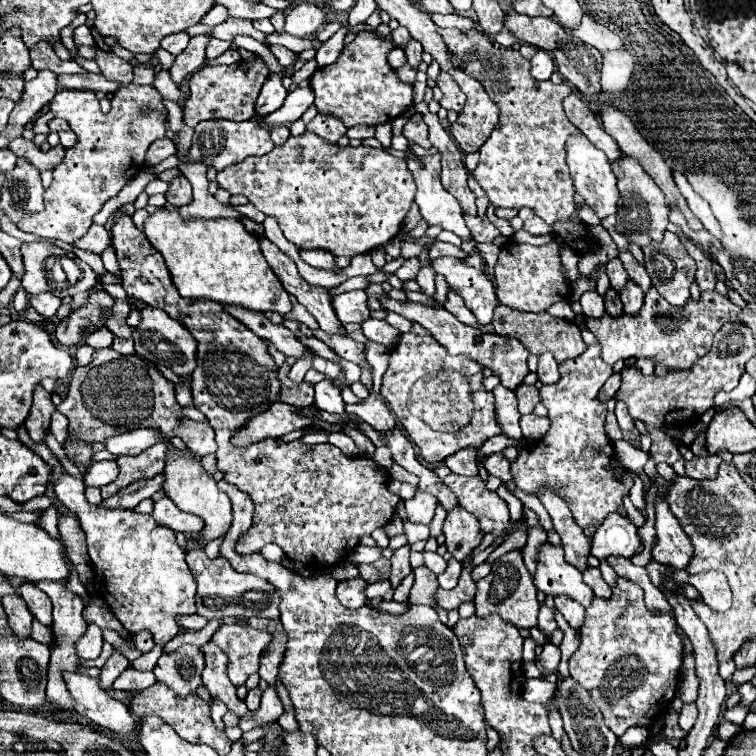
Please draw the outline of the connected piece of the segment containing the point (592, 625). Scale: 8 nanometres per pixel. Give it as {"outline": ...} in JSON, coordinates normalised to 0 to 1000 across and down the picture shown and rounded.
{"outline":[[[819,765],[806,794],[787,791],[774,807],[774,820],[766,833],[769,852],[763,862],[753,870],[755,897],[763,899],[779,918],[784,931],[795,939],[800,958],[813,974],[821,974],[835,960],[858,960],[861,952],[882,937],[896,921],[896,899],[903,873],[903,852],[893,836],[890,815],[864,812],[851,799],[851,783],[843,772]]]}

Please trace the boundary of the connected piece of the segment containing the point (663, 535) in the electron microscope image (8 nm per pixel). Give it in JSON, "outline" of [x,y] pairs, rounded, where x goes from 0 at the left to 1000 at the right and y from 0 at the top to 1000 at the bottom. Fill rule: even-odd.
{"outline":[[[869,656],[866,664],[866,701],[872,714],[864,725],[864,738],[874,746],[906,751],[917,733],[917,722],[911,720],[906,704],[898,698],[898,690],[893,688],[880,656]]]}

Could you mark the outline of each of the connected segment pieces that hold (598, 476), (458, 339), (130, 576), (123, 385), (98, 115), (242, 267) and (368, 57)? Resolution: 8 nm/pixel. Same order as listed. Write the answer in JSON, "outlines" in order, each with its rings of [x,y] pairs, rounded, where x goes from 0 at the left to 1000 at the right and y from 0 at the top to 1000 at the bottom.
{"outlines":[[[[787,455],[787,458],[779,458],[769,471],[742,479],[739,492],[742,492],[742,500],[737,508],[713,513],[716,534],[726,542],[729,563],[726,563],[724,574],[718,574],[702,593],[687,595],[687,603],[676,611],[676,630],[684,640],[684,646],[697,651],[697,653],[710,656],[713,648],[729,646],[731,651],[737,651],[750,664],[763,693],[779,696],[782,690],[798,690],[798,685],[806,677],[816,677],[819,672],[824,672],[824,659],[832,653],[832,648],[837,643],[837,630],[829,622],[824,622],[821,630],[813,630],[811,590],[800,574],[803,537],[800,537],[800,532],[790,529],[792,513],[811,495],[811,489],[808,489],[808,484],[803,484],[795,476],[795,458]]],[[[507,392],[504,399],[507,399],[507,407],[520,410],[520,413],[536,418],[538,423],[554,426],[560,434],[565,434],[589,458],[589,463],[597,471],[620,471],[620,474],[631,476],[639,487],[649,487],[652,495],[663,500],[663,508],[673,516],[681,516],[692,505],[692,500],[700,495],[700,487],[697,487],[700,463],[687,450],[681,450],[676,444],[663,444],[663,442],[655,442],[655,439],[636,439],[626,431],[615,431],[589,407],[573,407],[573,405],[549,402],[549,399],[528,402],[528,399],[522,399],[512,392]]],[[[83,627],[70,643],[78,664],[104,685],[115,709],[128,786],[144,799],[168,836],[197,833],[205,852],[216,854],[216,849],[224,849],[237,836],[231,815],[242,812],[242,807],[258,807],[261,780],[261,770],[245,743],[245,730],[234,722],[231,704],[208,693],[200,680],[181,680],[176,675],[120,672],[110,677],[110,669],[120,669],[110,653],[112,640],[91,627]]],[[[149,460],[126,463],[123,476],[115,484],[102,484],[91,508],[91,519],[81,532],[81,548],[91,553],[91,582],[139,582],[144,577],[157,577],[176,566],[200,566],[213,574],[213,585],[197,590],[179,603],[157,603],[155,614],[160,619],[155,635],[134,646],[136,659],[149,656],[160,646],[179,635],[200,632],[218,619],[218,595],[229,577],[237,577],[255,601],[271,603],[287,595],[282,566],[276,561],[263,561],[242,548],[242,540],[231,529],[231,511],[221,505],[208,489],[197,492],[197,484],[181,471],[163,471]]],[[[171,111],[171,116],[157,116],[152,127],[147,130],[147,146],[144,151],[136,151],[131,143],[131,132],[123,122],[118,119],[78,119],[73,130],[65,135],[65,146],[75,156],[86,156],[94,167],[94,172],[102,177],[102,190],[89,196],[86,209],[81,217],[70,222],[70,241],[60,251],[60,278],[52,280],[49,286],[33,286],[28,291],[25,302],[30,307],[49,310],[54,315],[67,315],[67,317],[81,317],[89,323],[102,320],[107,312],[120,299],[120,288],[134,278],[134,272],[155,259],[163,246],[184,228],[184,217],[192,212],[192,201],[200,193],[202,185],[210,185],[218,180],[218,140],[216,130],[208,122],[205,114],[184,114],[184,111]]],[[[208,278],[192,291],[192,312],[205,331],[210,331],[224,354],[226,370],[234,378],[242,394],[271,394],[300,405],[316,405],[335,413],[369,413],[380,415],[385,410],[382,389],[356,354],[353,344],[345,336],[343,317],[324,304],[324,299],[311,288],[287,288],[287,291],[242,291],[229,278]]],[[[475,42],[464,58],[454,63],[446,82],[419,90],[409,111],[417,122],[417,140],[422,151],[446,153],[459,169],[472,164],[499,167],[530,153],[544,138],[544,114],[528,108],[522,93],[512,85],[512,71],[522,58],[512,50],[501,50],[493,42]]]]}

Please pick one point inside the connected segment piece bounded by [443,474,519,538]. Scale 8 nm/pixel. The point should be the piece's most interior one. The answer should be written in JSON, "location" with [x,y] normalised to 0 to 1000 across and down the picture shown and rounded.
{"location":[651,677]}

